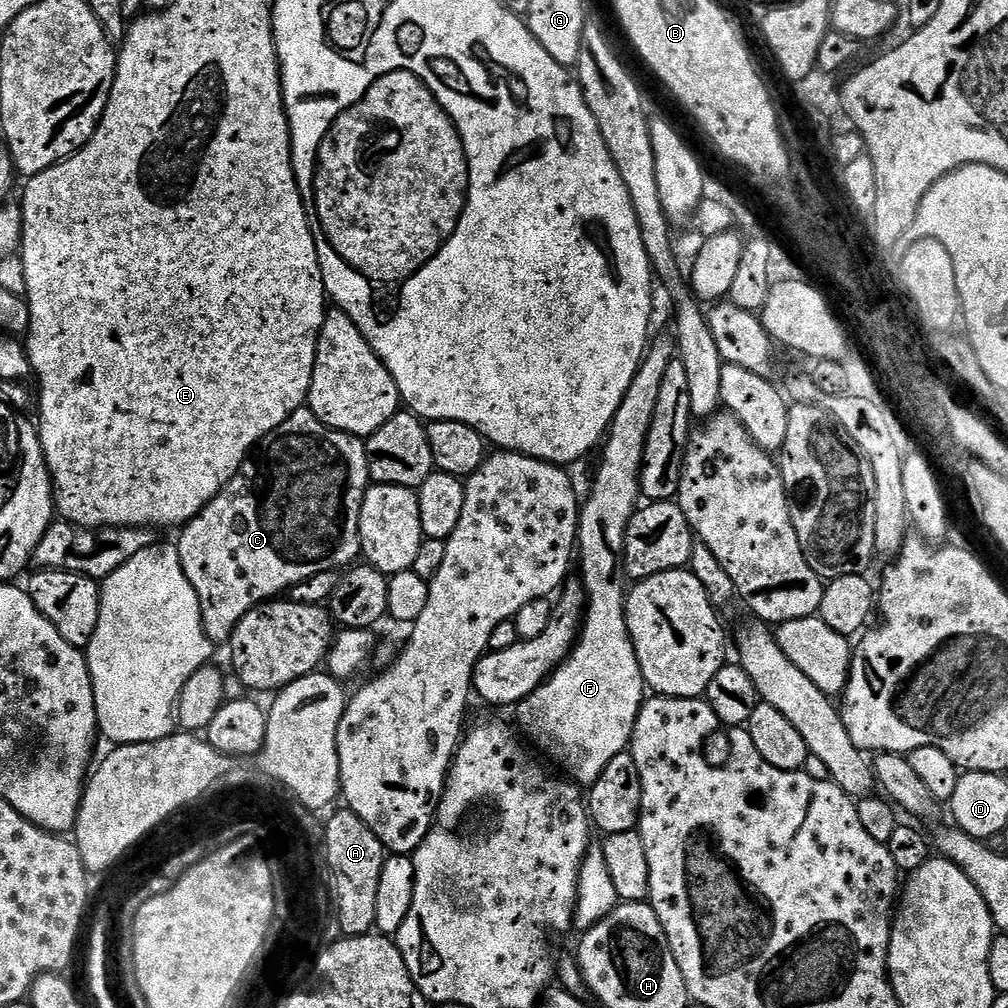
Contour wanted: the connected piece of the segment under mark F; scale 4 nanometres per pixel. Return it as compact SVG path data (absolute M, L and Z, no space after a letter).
M653 339L638 374L634 374L634 382L630 382L630 390L626 390L626 398L622 398L622 406L618 406L618 414L614 414L612 425L609 426L607 437L602 444L604 453L600 456L600 469L592 480L592 493L589 494L588 501L583 501L580 510L578 568L580 564L579 575L584 581L584 591L588 594L588 606L584 613L580 637L577 638L572 653L552 671L552 675L514 708L517 720L515 723L519 731L529 741L532 739L538 747L545 748L549 758L554 763L561 764L569 772L565 773L580 786L591 786L602 774L602 770L610 766L610 761L618 758L618 754L622 754L631 745L640 707L646 699L644 675L628 633L624 613L626 573L622 561L628 527L642 500L640 471L644 461L646 438L658 410L666 370L670 370L670 362L677 359L677 356L678 344L675 339Z

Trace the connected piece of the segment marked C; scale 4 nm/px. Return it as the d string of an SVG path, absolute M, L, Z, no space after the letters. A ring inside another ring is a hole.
M307 406L299 408L294 414L290 414L286 418L286 422L282 422L282 426L275 428L264 439L254 458L245 460L243 468L220 491L220 495L215 496L194 519L183 525L182 531L179 533L179 535L181 534L180 540L175 541L178 554L182 558L182 570L186 570L186 578L190 578L190 586L194 586L194 594L198 594L200 599L204 629L213 645L227 645L231 641L238 622L242 622L242 618L246 618L246 614L250 614L250 610L254 610L259 604L269 603L291 593L293 586L298 582L306 582L306 578L314 578L314 574L347 569L355 561L352 559L361 555L360 515L362 514L362 502L369 487L368 449L365 441L361 437L351 436L345 432L326 427Z

